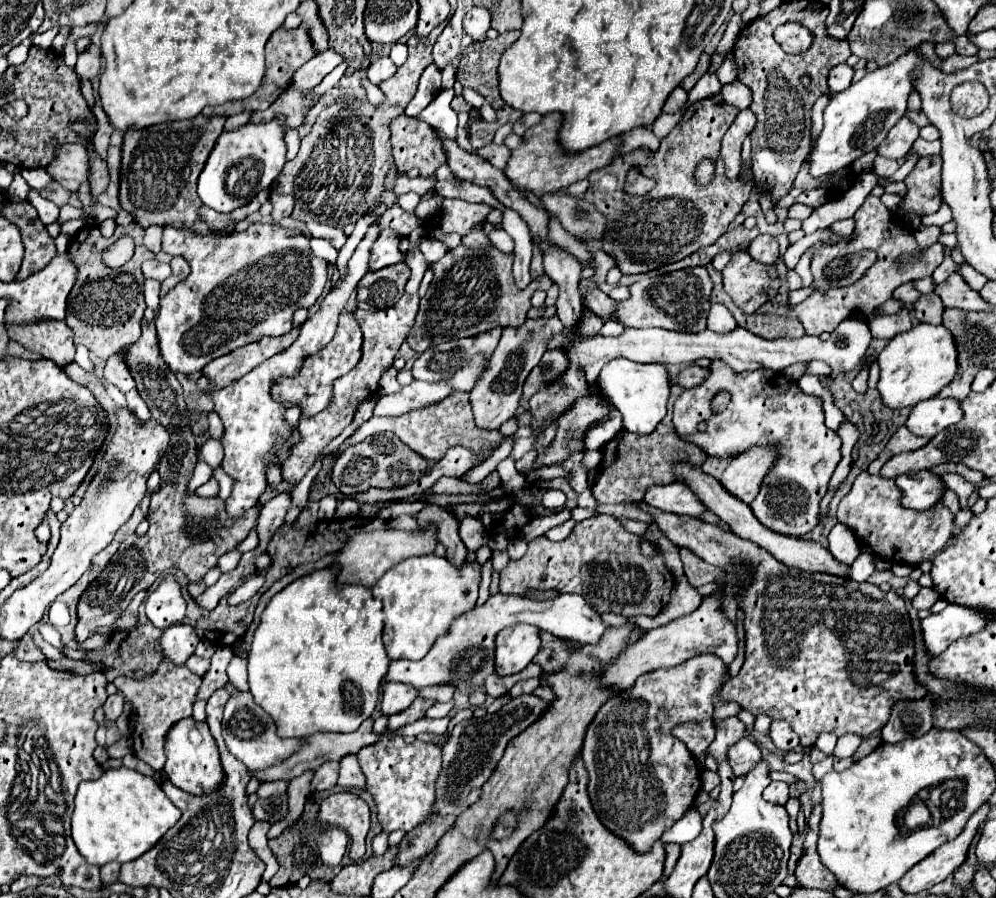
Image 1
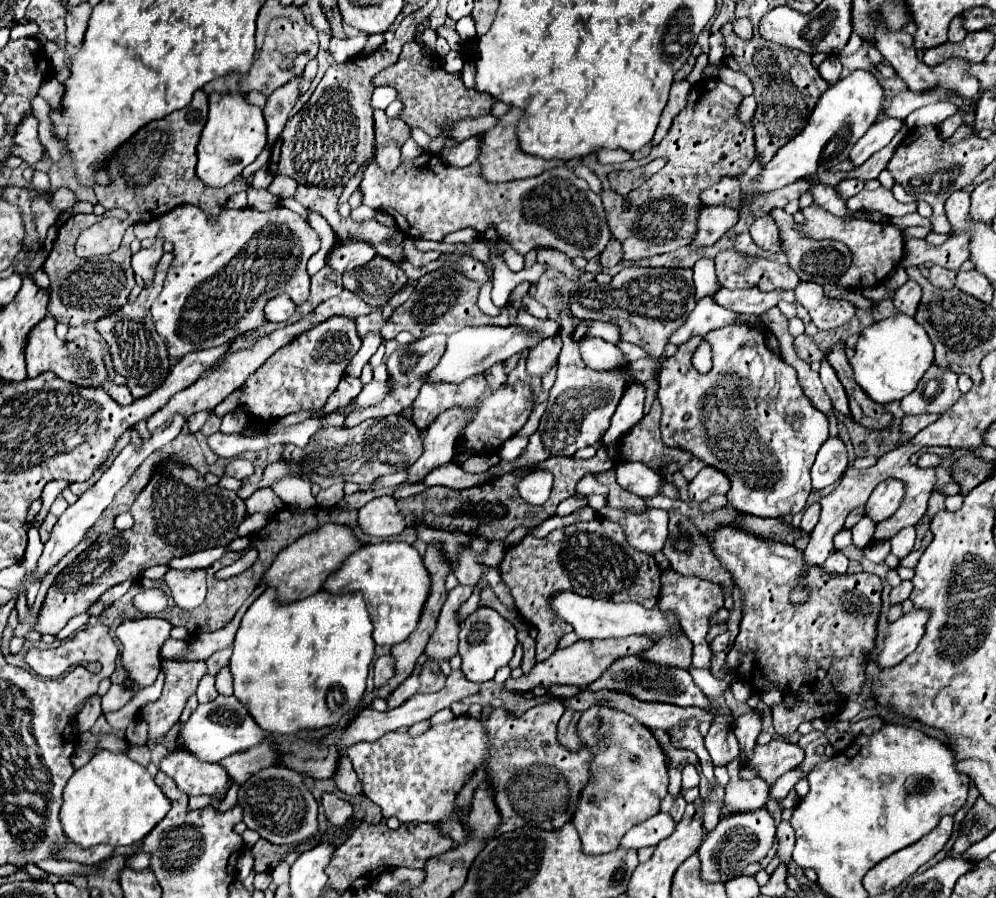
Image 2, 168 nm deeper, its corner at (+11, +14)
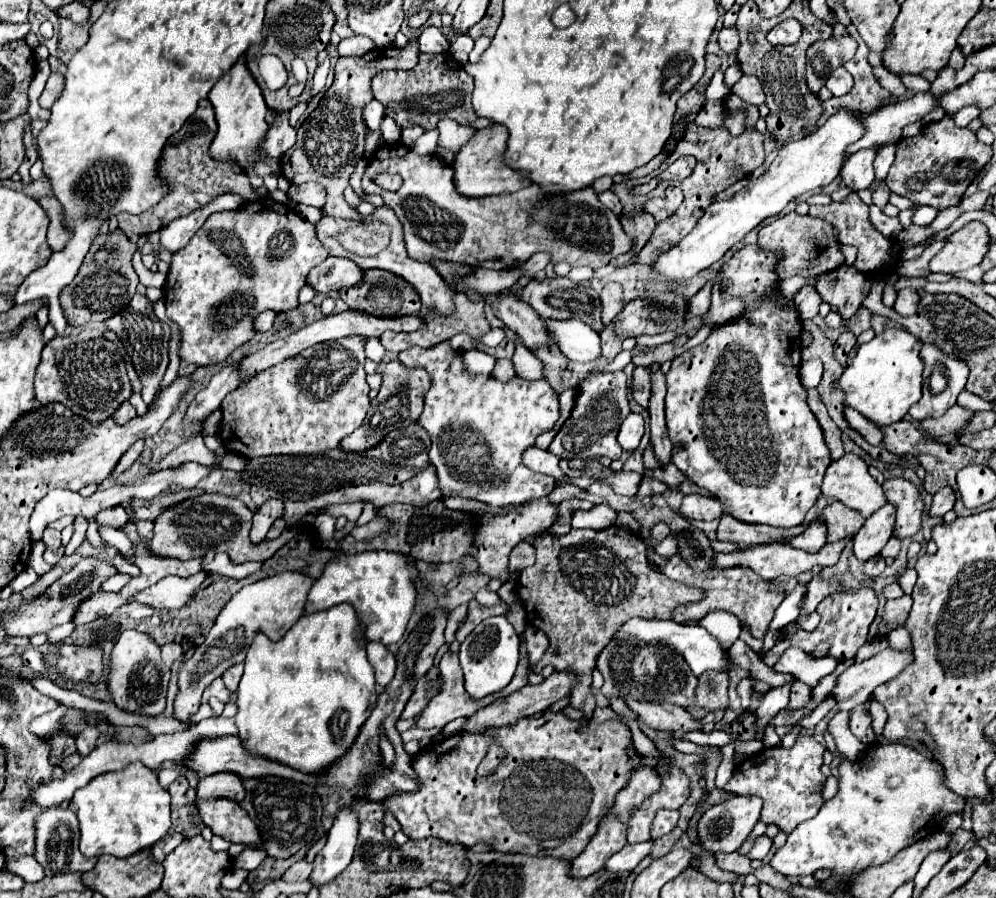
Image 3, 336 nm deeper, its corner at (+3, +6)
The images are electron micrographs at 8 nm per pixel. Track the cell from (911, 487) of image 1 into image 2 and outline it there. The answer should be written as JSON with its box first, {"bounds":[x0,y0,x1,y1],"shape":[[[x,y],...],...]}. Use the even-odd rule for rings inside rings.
{"bounds":[865,480,905,522],"shape":[[[883,480],[883,484],[877,484],[871,498],[867,500],[865,514],[873,522],[881,522],[889,518],[895,510],[899,510],[903,498],[905,498],[905,484],[901,480]]]}

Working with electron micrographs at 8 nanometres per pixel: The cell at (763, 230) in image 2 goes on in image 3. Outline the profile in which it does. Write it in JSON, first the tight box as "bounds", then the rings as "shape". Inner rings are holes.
{"bounds":[759,212,845,280],"shape":[[[789,212],[783,218],[777,218],[771,224],[763,226],[759,230],[759,246],[765,250],[783,250],[783,258],[777,264],[777,274],[781,278],[789,278],[797,274],[809,280],[817,280],[821,274],[829,274],[845,262],[841,244],[831,224],[819,218],[813,218],[809,214],[799,216],[795,212]]]}

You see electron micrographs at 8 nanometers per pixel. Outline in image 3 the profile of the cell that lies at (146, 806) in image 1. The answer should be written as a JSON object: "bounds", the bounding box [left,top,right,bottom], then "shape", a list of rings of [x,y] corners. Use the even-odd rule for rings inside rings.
{"bounds":[73,764,171,858],"shape":[[[129,764],[119,772],[95,776],[91,784],[79,788],[73,796],[81,824],[81,852],[85,856],[111,854],[115,858],[127,858],[153,846],[171,828],[169,800],[169,792],[159,784],[157,774],[143,764]]]}

